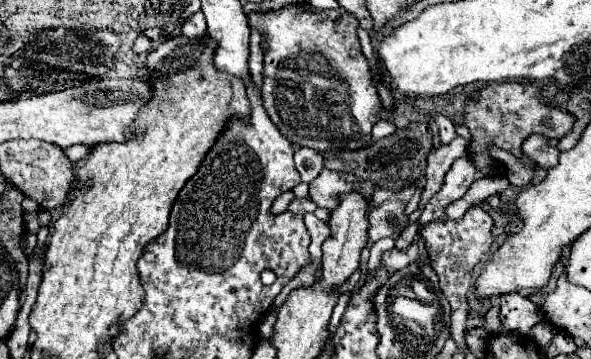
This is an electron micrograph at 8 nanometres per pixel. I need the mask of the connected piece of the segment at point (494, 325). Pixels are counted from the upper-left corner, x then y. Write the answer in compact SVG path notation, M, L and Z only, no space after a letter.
M499 298L491 299L491 308L485 315L484 328L487 332L492 332L497 334L502 331L502 323L498 317L498 312L500 312Z

